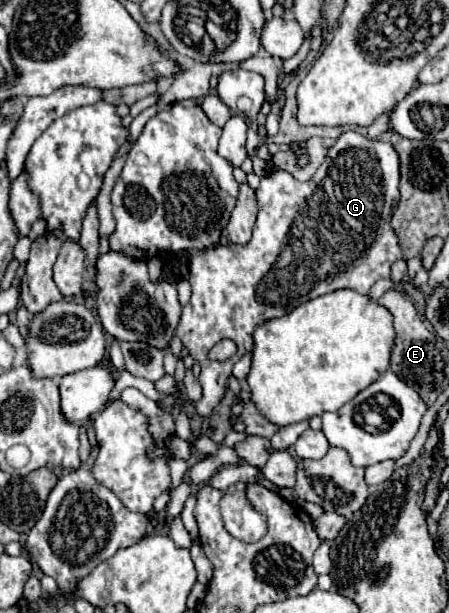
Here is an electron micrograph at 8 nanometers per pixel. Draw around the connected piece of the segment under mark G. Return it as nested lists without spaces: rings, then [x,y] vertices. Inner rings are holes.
[[[347,130],[329,148],[325,162],[309,182],[297,182],[291,174],[277,170],[267,172],[267,176],[261,178],[261,186],[257,190],[257,224],[247,246],[213,246],[211,250],[197,252],[191,258],[189,282],[193,292],[191,300],[183,306],[177,336],[183,340],[189,354],[201,364],[199,382],[203,386],[203,398],[195,408],[203,418],[211,418],[223,400],[233,364],[239,362],[243,354],[253,352],[253,332],[257,324],[285,316],[295,306],[339,288],[353,288],[367,294],[379,278],[391,276],[391,266],[401,258],[401,246],[391,228],[391,216],[399,204],[399,166],[399,154],[389,140],[371,140],[359,132]],[[223,338],[237,344],[237,354],[225,362],[209,360],[209,350]]]

